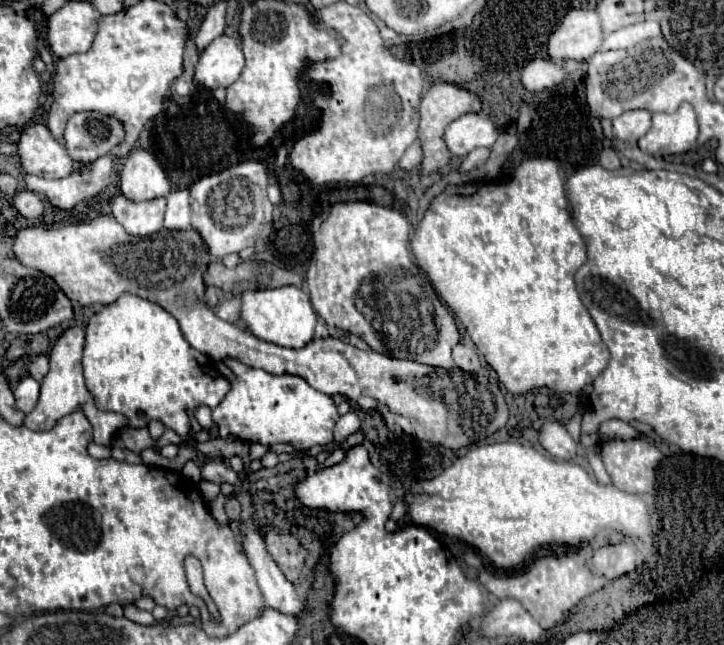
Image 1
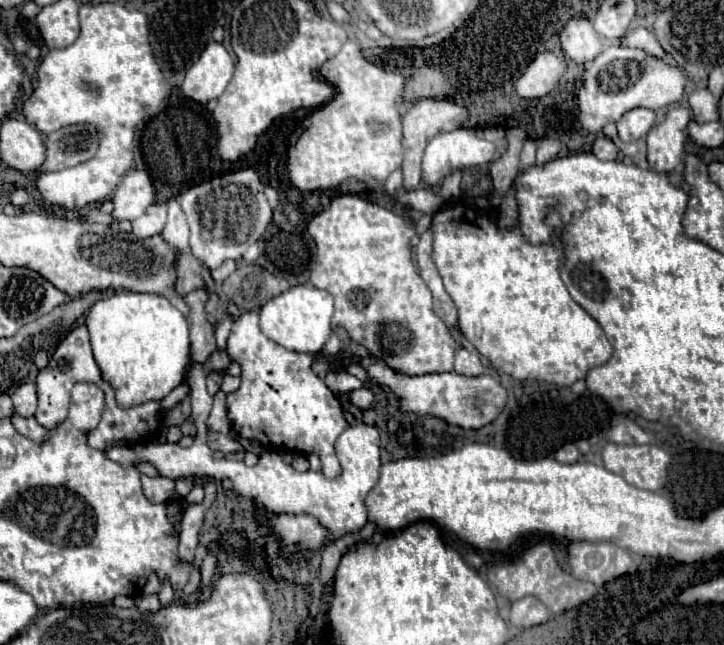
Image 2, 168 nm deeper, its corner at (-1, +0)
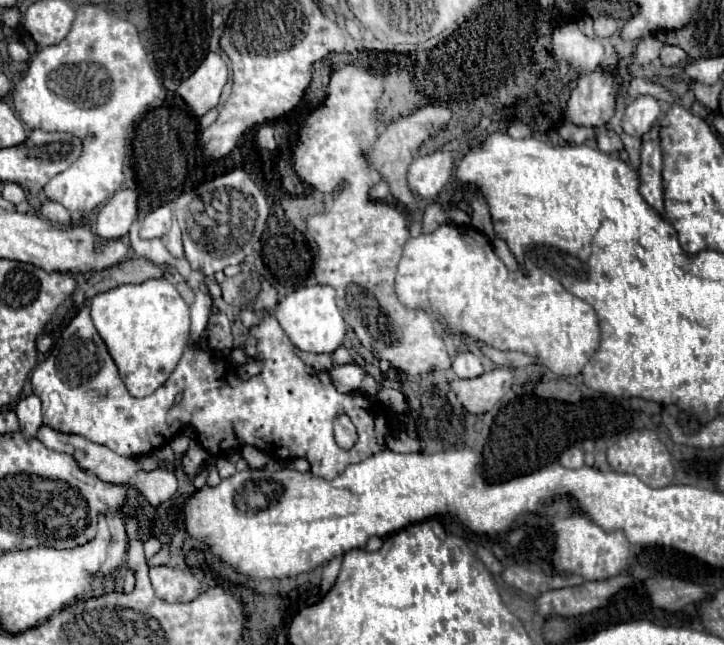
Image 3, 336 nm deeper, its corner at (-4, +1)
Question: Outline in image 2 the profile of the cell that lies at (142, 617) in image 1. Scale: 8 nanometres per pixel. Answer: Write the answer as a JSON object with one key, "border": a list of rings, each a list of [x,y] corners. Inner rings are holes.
{"border":[[[148,595],[148,597],[136,599],[136,609],[138,609],[138,611],[150,611],[150,613],[156,613],[156,611],[160,609],[158,597],[156,597],[156,595]]]}

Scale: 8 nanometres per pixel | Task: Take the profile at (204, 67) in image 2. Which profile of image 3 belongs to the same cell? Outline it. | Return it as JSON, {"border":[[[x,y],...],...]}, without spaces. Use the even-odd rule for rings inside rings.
{"border":[[[209,54],[201,66],[181,82],[177,94],[187,102],[191,112],[201,118],[219,104],[221,90],[227,82],[227,64],[219,54]]]}

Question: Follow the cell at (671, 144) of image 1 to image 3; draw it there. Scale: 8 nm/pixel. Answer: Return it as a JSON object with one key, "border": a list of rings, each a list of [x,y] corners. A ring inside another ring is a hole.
{"border":[[[657,140],[641,144],[641,164],[639,164],[639,192],[645,202],[663,216],[663,186],[661,186],[661,148]]]}

